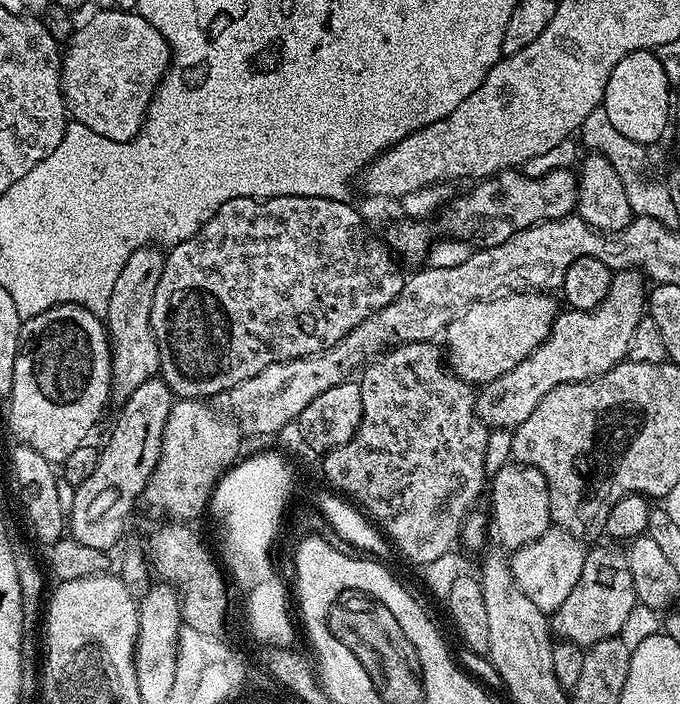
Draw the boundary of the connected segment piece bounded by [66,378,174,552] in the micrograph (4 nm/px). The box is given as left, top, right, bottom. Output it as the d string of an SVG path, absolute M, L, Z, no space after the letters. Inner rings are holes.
M153 378L142 382L128 400L119 405L120 413L112 424L108 441L100 448L98 466L86 482L75 485L73 509L66 515L66 528L71 539L108 552L120 540L132 507L143 497L148 479L160 457L161 438L174 397L166 382Z

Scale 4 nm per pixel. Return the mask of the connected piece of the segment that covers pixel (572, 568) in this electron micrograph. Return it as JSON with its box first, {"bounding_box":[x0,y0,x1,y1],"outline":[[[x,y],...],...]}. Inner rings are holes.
{"bounding_box":[511,528,585,614],"outline":[[[548,528],[542,538],[534,538],[534,542],[524,544],[511,553],[512,577],[516,588],[522,590],[522,594],[526,594],[526,598],[530,598],[538,610],[545,614],[556,612],[562,602],[570,598],[570,590],[578,586],[585,555],[585,545],[573,538],[565,528]]]}

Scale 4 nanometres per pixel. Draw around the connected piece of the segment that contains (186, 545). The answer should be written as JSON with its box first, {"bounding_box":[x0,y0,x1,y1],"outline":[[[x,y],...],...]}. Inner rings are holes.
{"bounding_box":[146,520,228,636],"outline":[[[172,520],[164,523],[157,527],[162,536],[162,548],[146,548],[151,573],[157,575],[157,579],[176,587],[181,621],[185,627],[207,636],[221,635],[228,610],[228,592],[223,567],[213,551],[211,554],[203,546],[204,538],[201,532],[194,528],[195,525]]]}

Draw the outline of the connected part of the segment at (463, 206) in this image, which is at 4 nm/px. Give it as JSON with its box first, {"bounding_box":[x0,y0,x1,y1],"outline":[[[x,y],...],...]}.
{"bounding_box":[439,168,578,248],"outline":[[[568,168],[554,169],[544,177],[528,177],[520,170],[497,172],[494,176],[481,179],[477,184],[480,184],[477,188],[470,189],[461,200],[456,202],[454,200],[439,213],[440,224],[449,237],[467,240],[476,246],[489,248],[501,244],[506,242],[506,238],[518,234],[518,230],[526,230],[530,226],[541,224],[543,220],[557,220],[563,216],[571,216],[576,207],[578,176],[575,171]]]}

